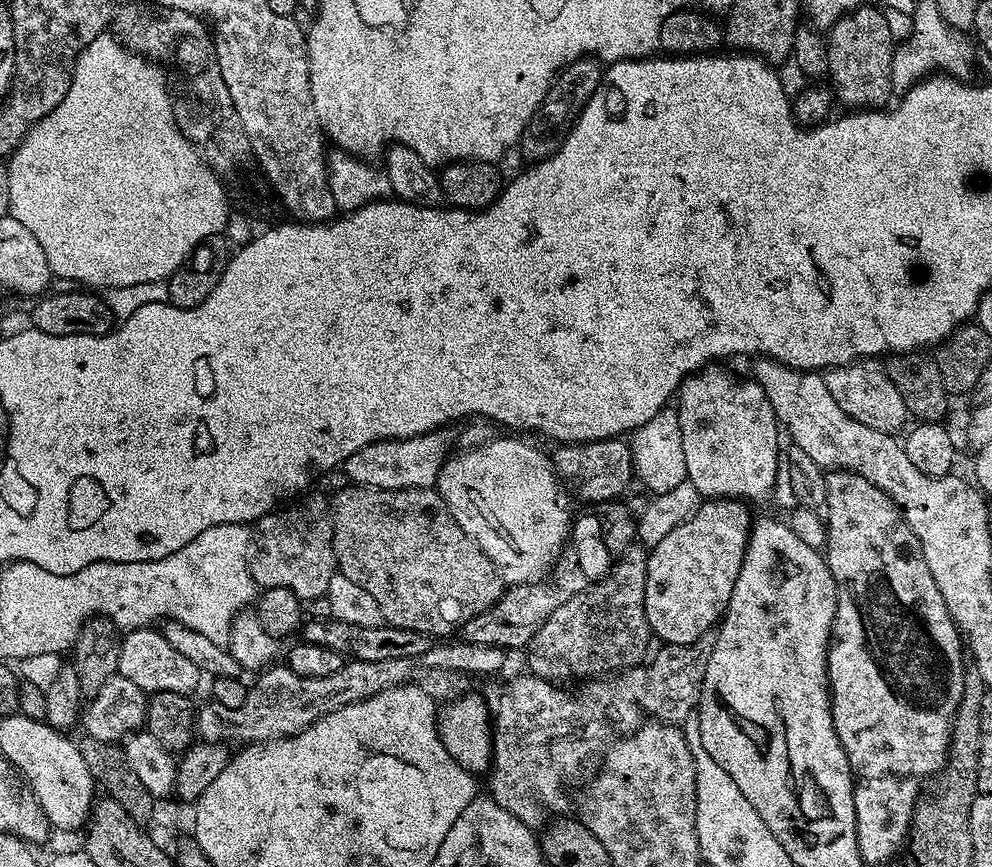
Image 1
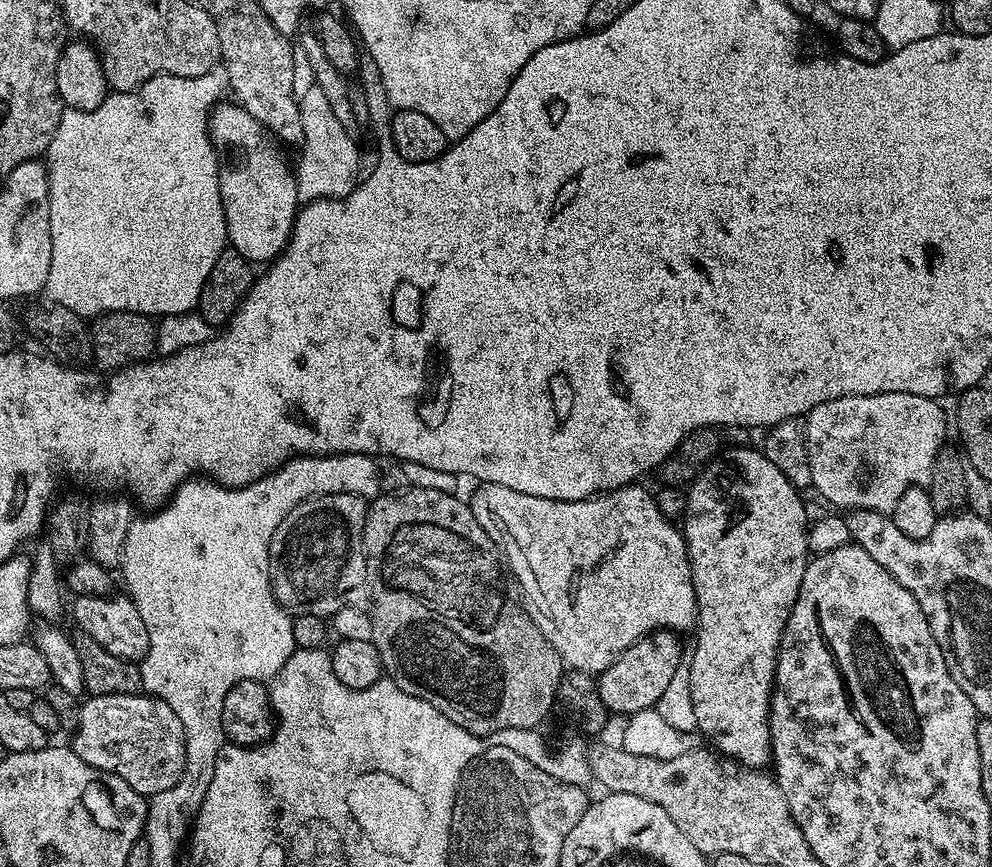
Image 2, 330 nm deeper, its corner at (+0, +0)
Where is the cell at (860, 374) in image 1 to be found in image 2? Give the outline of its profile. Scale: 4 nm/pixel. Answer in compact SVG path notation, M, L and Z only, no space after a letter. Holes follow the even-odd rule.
M879 392L843 396L814 406L805 419L805 432L815 495L836 510L891 514L894 506L898 506L898 498L902 498L908 488L927 485L932 478L936 454L945 447L944 412L936 404L939 403L931 396Z

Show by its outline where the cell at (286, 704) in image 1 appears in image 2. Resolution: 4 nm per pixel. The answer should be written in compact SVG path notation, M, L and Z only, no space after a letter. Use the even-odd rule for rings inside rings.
M151 694L89 695L80 704L71 736L70 747L82 762L118 774L145 798L174 786L184 769L182 722L166 702Z

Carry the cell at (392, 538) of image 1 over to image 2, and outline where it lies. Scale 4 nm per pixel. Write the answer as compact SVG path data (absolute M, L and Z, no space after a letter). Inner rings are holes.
M410 487L407 491L395 494L381 494L369 503L368 521L364 527L364 559L368 562L372 645L380 652L387 679L406 690L406 694L414 694L414 698L430 702L430 706L446 714L446 718L462 726L462 730L481 738L492 738L498 730L539 729L540 723L547 718L548 711L553 711L559 684L566 673L566 665L554 646L550 646L539 626L533 622L531 611L526 607L521 589L502 559L500 548L486 534L486 530L482 530L471 507L465 501L463 504L459 498L459 495L442 493L441 490Z

